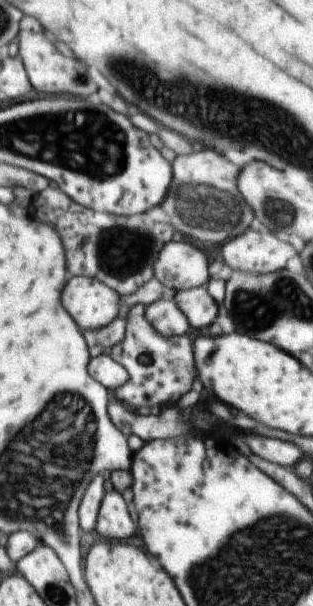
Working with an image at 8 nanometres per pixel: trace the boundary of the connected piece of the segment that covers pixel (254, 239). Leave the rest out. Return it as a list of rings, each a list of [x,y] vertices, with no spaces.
[[[245,230],[229,239],[221,248],[223,263],[230,270],[267,274],[285,268],[285,260],[294,250],[287,240],[283,240],[269,230]]]

